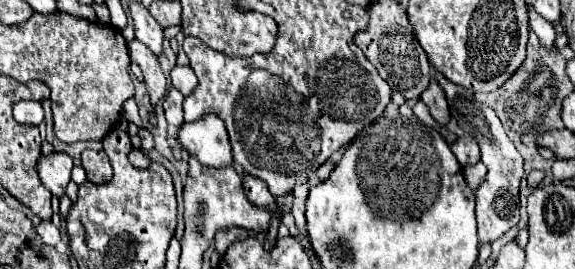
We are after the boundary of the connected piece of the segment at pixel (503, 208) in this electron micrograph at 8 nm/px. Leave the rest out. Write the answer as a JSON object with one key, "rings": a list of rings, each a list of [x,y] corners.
{"rings":[[[435,73],[435,79],[439,81],[441,89],[445,91],[451,115],[457,119],[459,127],[465,129],[469,135],[473,135],[481,147],[481,161],[489,169],[483,185],[477,189],[477,227],[479,227],[479,239],[483,241],[495,241],[505,231],[515,227],[519,223],[519,183],[523,177],[523,159],[515,145],[505,135],[505,129],[495,115],[493,109],[483,107],[473,99],[473,91],[459,87],[451,81],[447,81],[441,73]]]}

